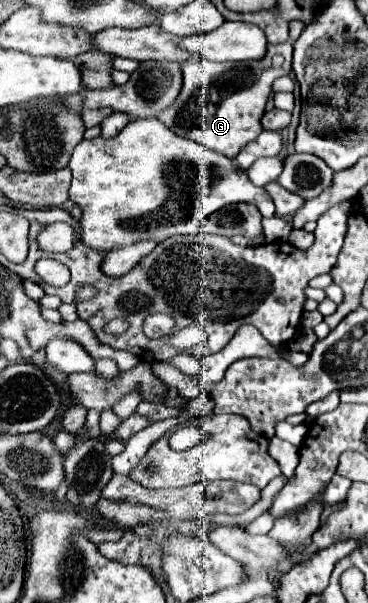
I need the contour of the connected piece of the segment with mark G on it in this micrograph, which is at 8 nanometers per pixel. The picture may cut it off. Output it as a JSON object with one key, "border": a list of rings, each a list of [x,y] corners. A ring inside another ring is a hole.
{"border":[[[291,22],[289,42],[267,46],[267,56],[259,62],[209,62],[203,58],[191,58],[181,64],[183,70],[183,88],[177,100],[161,112],[157,118],[169,126],[175,134],[191,138],[209,150],[233,158],[253,142],[261,132],[261,114],[265,112],[267,98],[271,94],[271,84],[279,76],[291,72],[293,42],[299,38],[305,28],[303,22]]]}

